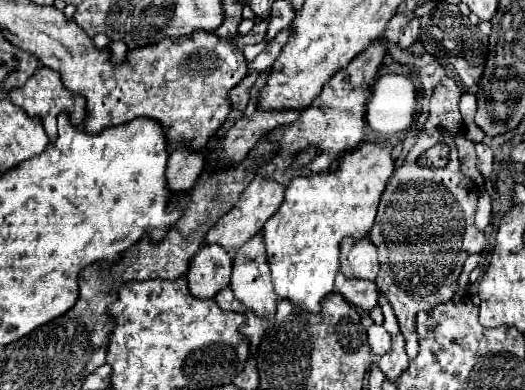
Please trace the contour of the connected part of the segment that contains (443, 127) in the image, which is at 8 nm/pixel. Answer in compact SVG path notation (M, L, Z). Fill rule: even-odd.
M445 77L435 87L429 107L429 119L419 133L417 143L407 153L403 165L397 167L391 175L379 203L375 225L369 231L369 239L379 251L381 265L375 283L395 309L409 359L417 355L417 313L451 301L457 291L457 277L463 269L465 259L469 255L483 253L483 249L487 247L483 231L479 231L473 223L479 187L461 171L455 145L455 137L465 133L465 123L459 113L461 95L461 87L449 77ZM439 139L451 149L449 165L445 169L419 167L419 153L439 143Z

